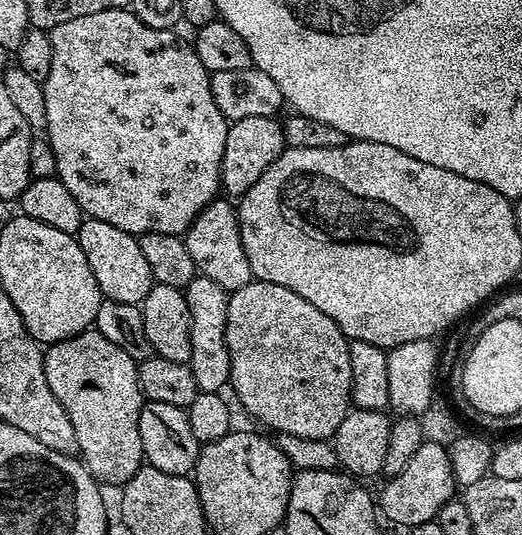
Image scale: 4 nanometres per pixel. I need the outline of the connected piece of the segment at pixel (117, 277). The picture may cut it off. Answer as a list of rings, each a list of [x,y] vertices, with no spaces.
[[[90,217],[84,218],[77,238],[81,253],[85,253],[85,261],[89,261],[89,269],[93,269],[93,277],[97,277],[103,298],[142,304],[153,286],[153,280],[149,265],[141,254],[138,238],[117,229],[117,225],[109,225],[109,221],[97,221]]]

